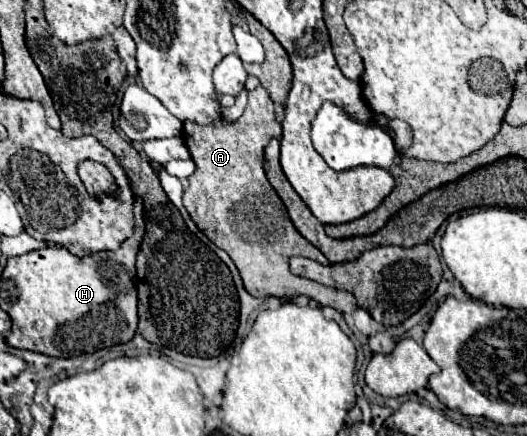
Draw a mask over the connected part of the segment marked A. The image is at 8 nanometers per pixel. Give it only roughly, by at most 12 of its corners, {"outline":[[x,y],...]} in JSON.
{"outline":[[268,91],[238,121],[184,121],[184,207],[254,297],[354,295],[298,277],[330,263],[264,175],[282,135]]}

